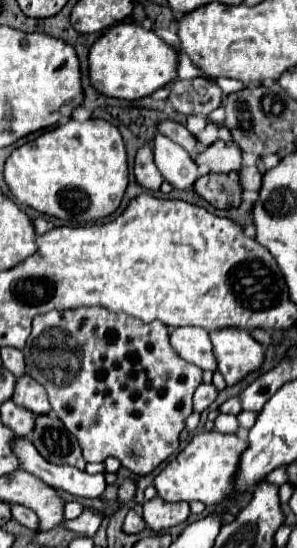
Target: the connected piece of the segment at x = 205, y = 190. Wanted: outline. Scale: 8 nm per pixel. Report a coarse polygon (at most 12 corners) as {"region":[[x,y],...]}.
{"region":[[236,172],[208,174],[194,184],[214,208],[240,204]]}

